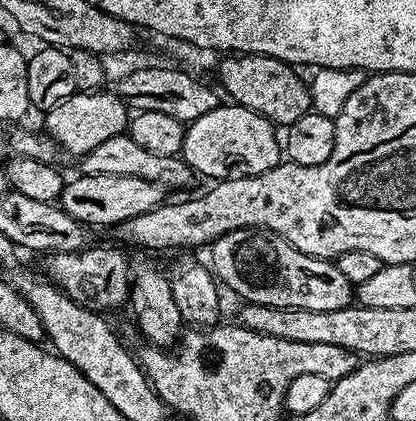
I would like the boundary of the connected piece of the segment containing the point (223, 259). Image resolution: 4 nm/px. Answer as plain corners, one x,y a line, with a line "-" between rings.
234,230
210,243
210,250
209,266
216,279
233,293
240,294
244,303
309,312
333,312
352,305
352,284
345,280
334,261
309,256
268,230

